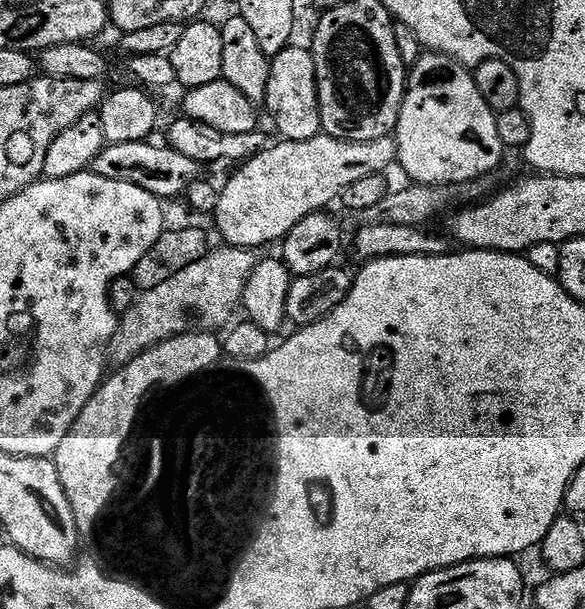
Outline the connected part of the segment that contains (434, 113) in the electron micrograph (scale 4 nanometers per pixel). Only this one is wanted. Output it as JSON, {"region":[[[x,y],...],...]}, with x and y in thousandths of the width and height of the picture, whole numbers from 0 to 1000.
{"region":[[[720,87],[697,122],[697,138],[674,215],[679,271],[685,273],[692,291],[708,302],[711,289],[715,299],[725,289],[738,289],[747,299],[774,304],[819,297],[834,282],[844,281],[862,256],[862,236],[848,194],[846,182],[831,171],[810,138],[805,120],[795,110],[774,95],[764,95],[761,89]]]}

